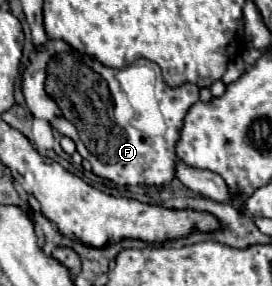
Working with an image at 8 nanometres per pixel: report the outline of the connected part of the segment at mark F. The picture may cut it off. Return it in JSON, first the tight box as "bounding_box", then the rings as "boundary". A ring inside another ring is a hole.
{"bounding_box":[21,40,199,186],"boundary":[[[47,40],[35,50],[35,58],[31,58],[25,66],[21,90],[29,112],[35,118],[51,122],[51,128],[55,128],[57,134],[71,138],[77,144],[77,152],[91,162],[97,176],[125,186],[165,186],[175,178],[175,144],[179,142],[187,110],[199,100],[199,88],[195,84],[183,84],[177,88],[167,86],[161,78],[161,68],[151,60],[137,60],[137,66],[149,66],[157,72],[157,100],[161,110],[165,110],[165,134],[151,136],[131,124],[121,126],[117,120],[111,124],[107,110],[115,102],[109,90],[109,80],[105,78],[109,70],[105,70],[105,66],[91,56],[73,50],[65,40]],[[45,56],[49,58],[47,66]]]}

